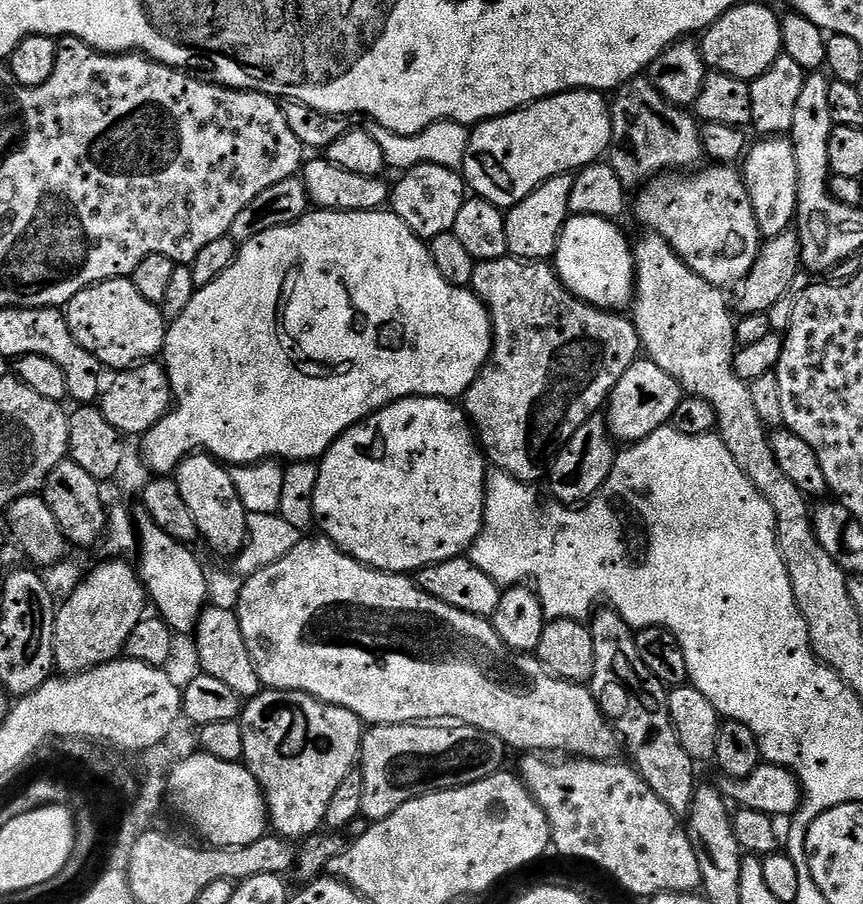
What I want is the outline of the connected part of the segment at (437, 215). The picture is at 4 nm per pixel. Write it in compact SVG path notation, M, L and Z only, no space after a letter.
M419 164L407 169L404 176L390 192L390 208L406 226L418 237L431 238L450 232L454 226L454 218L458 218L458 210L462 210L466 199L466 181L455 168L438 166L437 164Z

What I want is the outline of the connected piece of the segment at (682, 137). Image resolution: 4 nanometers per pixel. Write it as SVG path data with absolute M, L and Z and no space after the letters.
M637 78L620 85L611 97L610 111L610 163L626 186L643 186L652 177L673 170L695 169L705 159L697 117L687 107L662 98L651 80Z

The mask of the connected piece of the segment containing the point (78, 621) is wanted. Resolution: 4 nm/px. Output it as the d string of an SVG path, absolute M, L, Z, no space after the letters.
M108 558L105 564L100 564L76 589L72 597L65 604L61 603L56 609L56 621L54 622L54 665L57 673L67 677L75 676L82 672L89 672L103 664L117 659L127 649L128 640L134 634L138 622L145 619L149 611L150 601L144 590L144 582L140 579L140 573L135 567L128 565L124 558Z

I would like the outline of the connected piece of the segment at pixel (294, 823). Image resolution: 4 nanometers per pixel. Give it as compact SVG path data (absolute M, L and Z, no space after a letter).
M262 690L243 705L238 717L242 726L243 763L254 774L264 789L270 805L270 828L277 836L293 842L315 836L325 827L326 810L330 810L330 798L338 794L342 778L357 767L360 744L364 740L365 725L350 710L322 702L305 692L277 692Z

